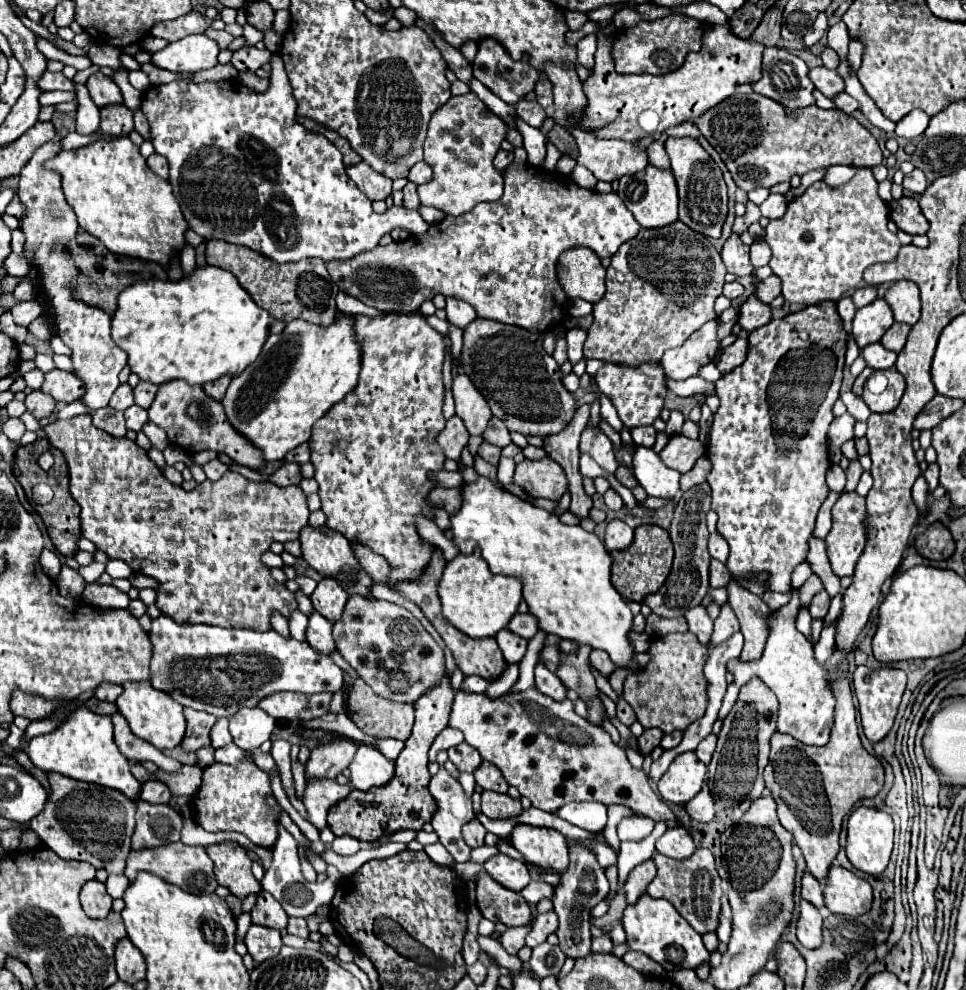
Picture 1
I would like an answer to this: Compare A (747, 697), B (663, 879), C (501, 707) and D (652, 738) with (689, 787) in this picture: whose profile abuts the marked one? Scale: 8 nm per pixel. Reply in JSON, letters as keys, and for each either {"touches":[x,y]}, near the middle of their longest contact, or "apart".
{"A":{"touches":[706,774]},"B":"apart","C":{"touches":[663,800]},"D":"apart"}

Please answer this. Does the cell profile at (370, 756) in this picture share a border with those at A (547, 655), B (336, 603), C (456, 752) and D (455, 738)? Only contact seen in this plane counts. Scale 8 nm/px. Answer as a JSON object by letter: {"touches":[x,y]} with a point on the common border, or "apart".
{"A":"apart","B":"apart","C":"apart","D":"apart"}

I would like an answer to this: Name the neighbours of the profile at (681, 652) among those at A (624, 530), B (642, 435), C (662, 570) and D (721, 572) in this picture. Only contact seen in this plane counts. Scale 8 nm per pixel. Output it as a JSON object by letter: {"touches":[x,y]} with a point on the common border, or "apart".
{"A":"apart","B":"apart","C":"apart","D":"apart"}

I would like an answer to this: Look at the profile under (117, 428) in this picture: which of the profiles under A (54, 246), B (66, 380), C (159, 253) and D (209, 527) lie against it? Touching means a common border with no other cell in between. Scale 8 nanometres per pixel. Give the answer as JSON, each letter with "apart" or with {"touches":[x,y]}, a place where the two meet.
{"A":{"touches":[99,408]},"B":"apart","C":"apart","D":{"touches":[102,429]}}

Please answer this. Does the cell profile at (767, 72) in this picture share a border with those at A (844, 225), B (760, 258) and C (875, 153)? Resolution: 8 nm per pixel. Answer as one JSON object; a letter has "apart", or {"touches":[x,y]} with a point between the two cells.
{"A":"apart","B":"apart","C":{"touches":[780,102]}}

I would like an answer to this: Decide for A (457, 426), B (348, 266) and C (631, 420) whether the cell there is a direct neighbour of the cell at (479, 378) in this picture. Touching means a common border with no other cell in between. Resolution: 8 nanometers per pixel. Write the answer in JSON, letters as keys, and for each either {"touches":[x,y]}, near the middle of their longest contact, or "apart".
{"A":"apart","B":{"touches":[510,324]},"C":"apart"}

